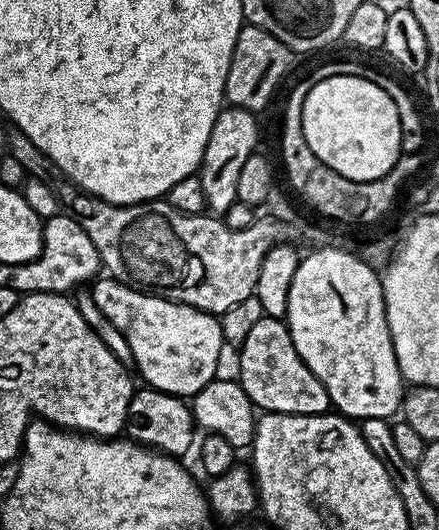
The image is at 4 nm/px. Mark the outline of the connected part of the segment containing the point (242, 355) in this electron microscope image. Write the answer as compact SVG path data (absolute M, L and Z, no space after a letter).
M263 315L260 323L252 327L248 339L244 339L238 349L238 358L240 367L236 374L237 380L250 402L259 410L268 413L316 415L331 408L328 391L300 359L285 320Z

